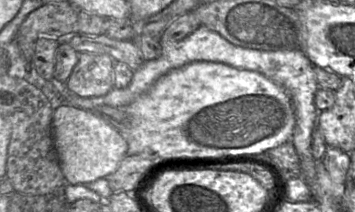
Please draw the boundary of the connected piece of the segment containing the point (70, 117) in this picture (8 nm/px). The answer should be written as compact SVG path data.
M61 105L53 112L53 137L66 184L83 185L108 178L118 169L128 151L128 143L109 122L92 111Z

